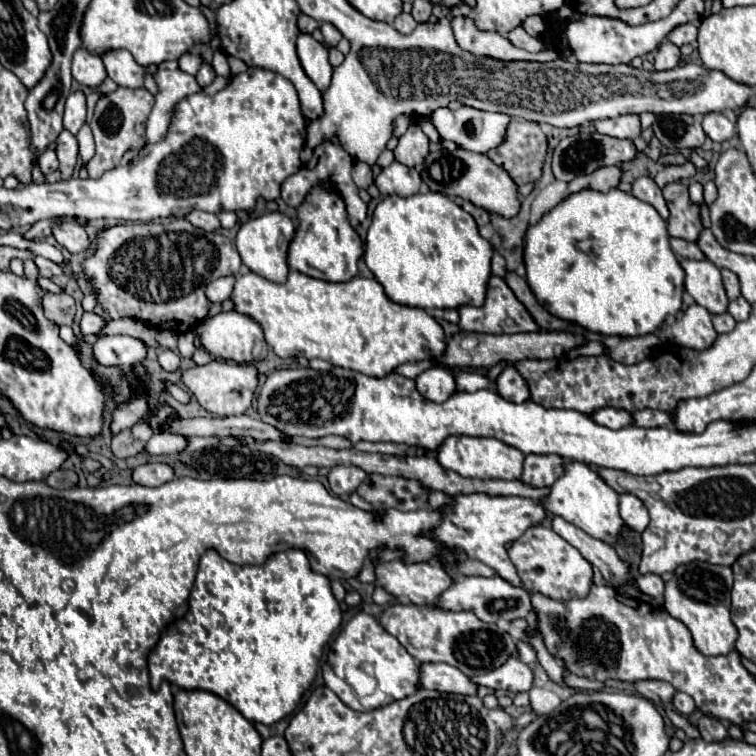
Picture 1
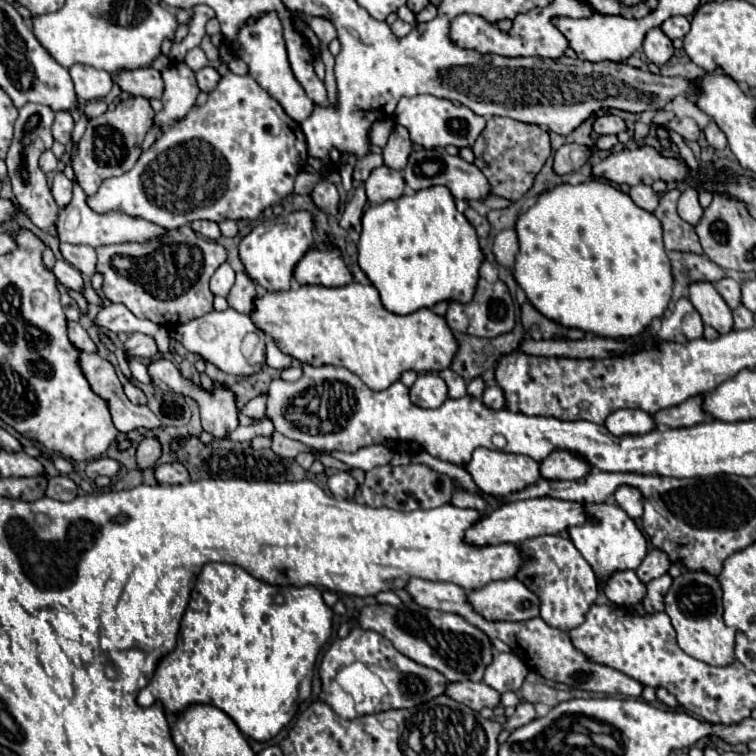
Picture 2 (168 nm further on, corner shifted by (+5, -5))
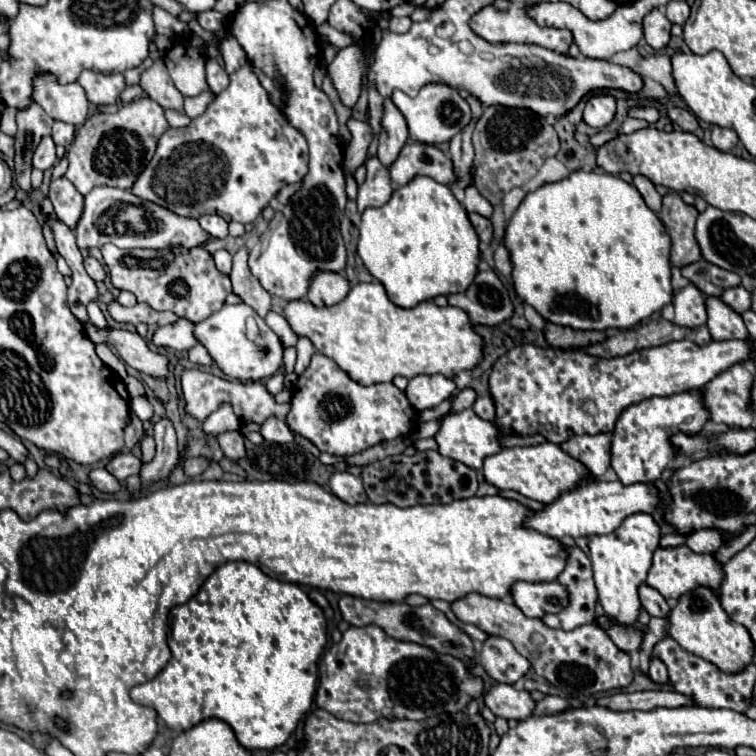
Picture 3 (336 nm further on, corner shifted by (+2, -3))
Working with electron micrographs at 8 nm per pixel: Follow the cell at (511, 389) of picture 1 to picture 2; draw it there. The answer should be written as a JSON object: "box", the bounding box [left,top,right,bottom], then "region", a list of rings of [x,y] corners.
{"box":[482,386,504,410],"region":[[[490,386],[490,388],[484,390],[482,402],[484,402],[486,408],[500,410],[500,408],[504,408],[504,392],[502,392],[498,386]]]}

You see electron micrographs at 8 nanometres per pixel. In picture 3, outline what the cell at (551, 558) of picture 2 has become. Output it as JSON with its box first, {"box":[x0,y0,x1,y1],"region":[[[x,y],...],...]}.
{"box":[543,546,597,630],"region":[[[565,546],[567,564],[565,570],[557,576],[557,582],[567,588],[569,604],[557,614],[543,616],[543,622],[549,628],[573,630],[583,624],[591,624],[595,620],[595,604],[597,604],[597,588],[593,584],[591,560],[579,546]]]}

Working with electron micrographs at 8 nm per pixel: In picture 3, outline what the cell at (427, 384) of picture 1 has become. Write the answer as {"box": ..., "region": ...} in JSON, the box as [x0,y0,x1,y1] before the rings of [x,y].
{"box":[405,374,455,412],"region":[[[421,374],[409,380],[409,386],[405,388],[405,392],[409,402],[421,412],[427,408],[435,408],[445,398],[449,398],[455,392],[455,382],[441,374],[431,374],[431,376]]]}

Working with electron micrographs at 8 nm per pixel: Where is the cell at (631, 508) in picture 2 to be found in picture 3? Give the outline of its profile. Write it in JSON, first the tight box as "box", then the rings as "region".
{"box":[611,390,707,486],"region":[[[699,390],[669,398],[647,398],[625,408],[615,424],[611,440],[611,468],[617,472],[619,482],[629,486],[637,482],[653,484],[659,480],[665,464],[675,456],[671,444],[667,444],[667,436],[671,436],[671,432],[701,432],[707,422],[707,412],[699,408]]]}

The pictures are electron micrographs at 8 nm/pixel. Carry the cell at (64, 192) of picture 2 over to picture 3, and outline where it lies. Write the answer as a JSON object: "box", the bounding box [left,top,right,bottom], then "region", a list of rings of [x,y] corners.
{"box":[49,176,83,228],"region":[[[65,176],[51,182],[49,200],[53,202],[53,208],[59,220],[63,220],[69,228],[75,228],[83,210],[83,196]]]}

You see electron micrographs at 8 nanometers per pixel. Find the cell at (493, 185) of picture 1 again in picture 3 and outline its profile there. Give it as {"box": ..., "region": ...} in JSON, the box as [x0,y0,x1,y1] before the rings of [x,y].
{"box":[389,142,457,186],"region":[[[407,142],[399,154],[399,160],[389,168],[389,172],[397,186],[405,186],[417,176],[429,176],[447,186],[457,182],[451,158],[437,146],[419,142]]]}

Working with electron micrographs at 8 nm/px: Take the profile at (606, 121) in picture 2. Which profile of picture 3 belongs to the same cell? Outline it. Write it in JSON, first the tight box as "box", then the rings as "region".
{"box":[583,96,615,128],"region":[[[593,96],[585,106],[583,120],[593,128],[603,128],[615,118],[615,100],[611,96]]]}

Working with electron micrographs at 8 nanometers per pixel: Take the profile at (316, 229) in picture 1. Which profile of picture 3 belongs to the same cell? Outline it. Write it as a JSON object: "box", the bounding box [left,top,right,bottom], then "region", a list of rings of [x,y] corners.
{"box":[307,270,351,306],"region":[[[317,270],[311,276],[307,298],[315,306],[333,306],[333,304],[341,302],[347,296],[349,288],[351,286],[349,286],[349,280],[347,280],[345,274]]]}

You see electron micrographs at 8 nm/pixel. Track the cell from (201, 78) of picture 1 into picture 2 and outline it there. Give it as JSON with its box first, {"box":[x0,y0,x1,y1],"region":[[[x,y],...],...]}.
{"box":[196,66,220,92],"region":[[[204,66],[196,72],[196,78],[198,78],[198,86],[202,92],[212,92],[216,86],[218,86],[218,80],[220,80],[220,74],[212,68],[212,66]]]}

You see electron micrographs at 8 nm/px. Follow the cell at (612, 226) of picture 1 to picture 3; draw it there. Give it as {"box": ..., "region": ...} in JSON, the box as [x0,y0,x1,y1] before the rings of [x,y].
{"box":[505,172,673,330],"region":[[[571,172],[565,180],[561,182],[553,182],[553,184],[545,184],[541,188],[537,188],[535,192],[529,192],[527,198],[521,202],[521,206],[517,208],[517,212],[513,214],[513,218],[507,224],[505,230],[505,244],[511,252],[511,262],[513,262],[513,282],[515,282],[515,290],[517,294],[529,302],[545,320],[553,322],[553,324],[561,324],[561,326],[569,326],[575,330],[605,330],[605,328],[617,328],[617,330],[627,330],[637,326],[641,320],[649,318],[651,314],[659,312],[665,304],[671,302],[673,298],[673,288],[671,288],[671,262],[669,262],[669,248],[671,248],[671,238],[667,236],[661,220],[655,216],[655,212],[651,212],[645,204],[645,200],[641,198],[641,194],[637,192],[637,188],[633,184],[623,182],[621,178],[613,176],[613,174],[605,174],[605,172]]]}

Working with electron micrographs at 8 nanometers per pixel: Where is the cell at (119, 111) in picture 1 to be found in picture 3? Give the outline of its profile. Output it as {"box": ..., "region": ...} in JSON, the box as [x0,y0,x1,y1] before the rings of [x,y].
{"box":[65,96,169,194],"region":[[[149,96],[137,98],[121,106],[115,114],[95,114],[85,120],[75,132],[75,140],[67,150],[69,168],[65,178],[69,178],[81,194],[87,194],[95,186],[113,186],[129,190],[135,176],[143,170],[147,160],[155,152],[157,138],[169,128],[163,108]]]}

